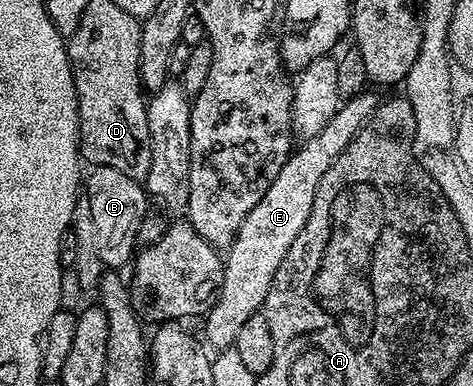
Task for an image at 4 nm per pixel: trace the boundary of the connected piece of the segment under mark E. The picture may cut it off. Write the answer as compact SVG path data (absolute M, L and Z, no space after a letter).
M371 91L343 100L336 115L328 119L325 127L315 137L305 138L301 142L302 146L299 144L291 152L284 167L280 167L280 175L272 179L272 187L264 191L264 199L260 199L260 203L252 207L244 223L240 223L240 231L224 253L222 285L218 288L218 296L214 298L213 305L204 317L207 337L205 340L211 346L214 344L215 350L231 348L236 335L240 335L240 327L244 327L244 323L248 323L248 319L252 319L252 315L259 313L265 305L272 279L280 263L284 263L288 247L296 243L296 235L300 235L300 231L304 231L304 223L308 223L308 215L316 199L316 187L320 187L324 171L328 171L328 167L336 163L338 156L366 126L366 120L372 116L379 104L380 97Z

